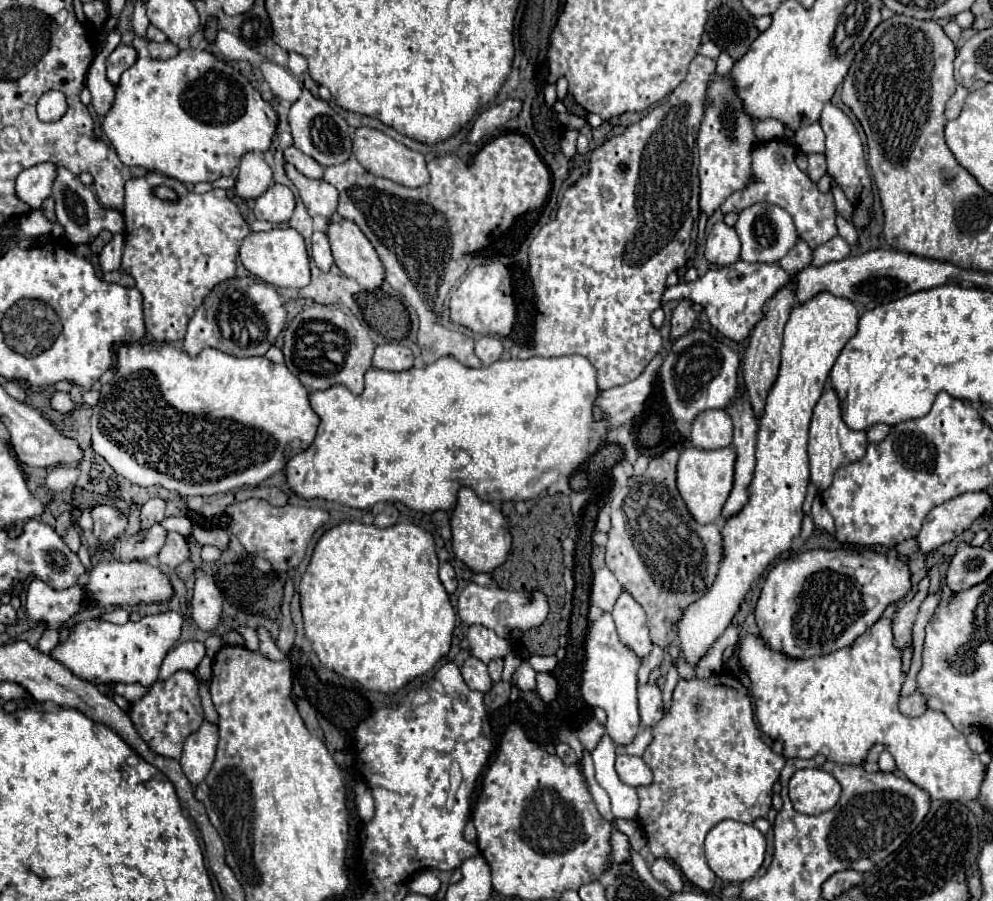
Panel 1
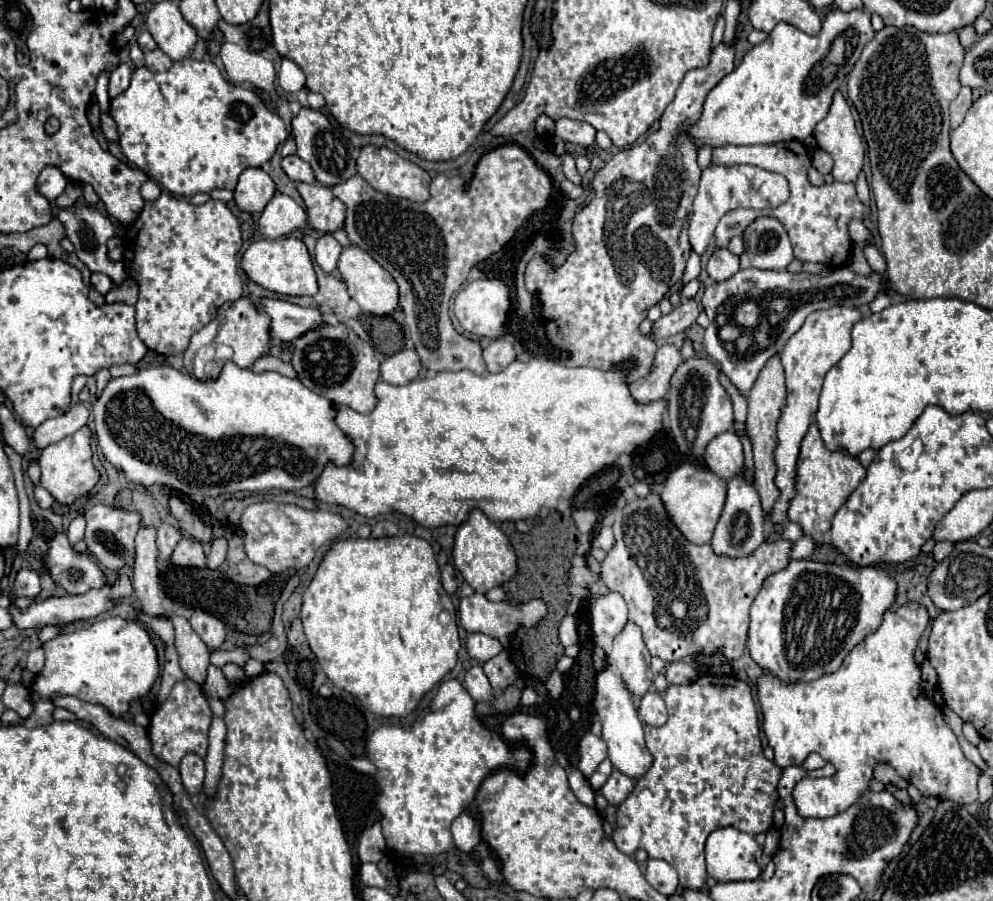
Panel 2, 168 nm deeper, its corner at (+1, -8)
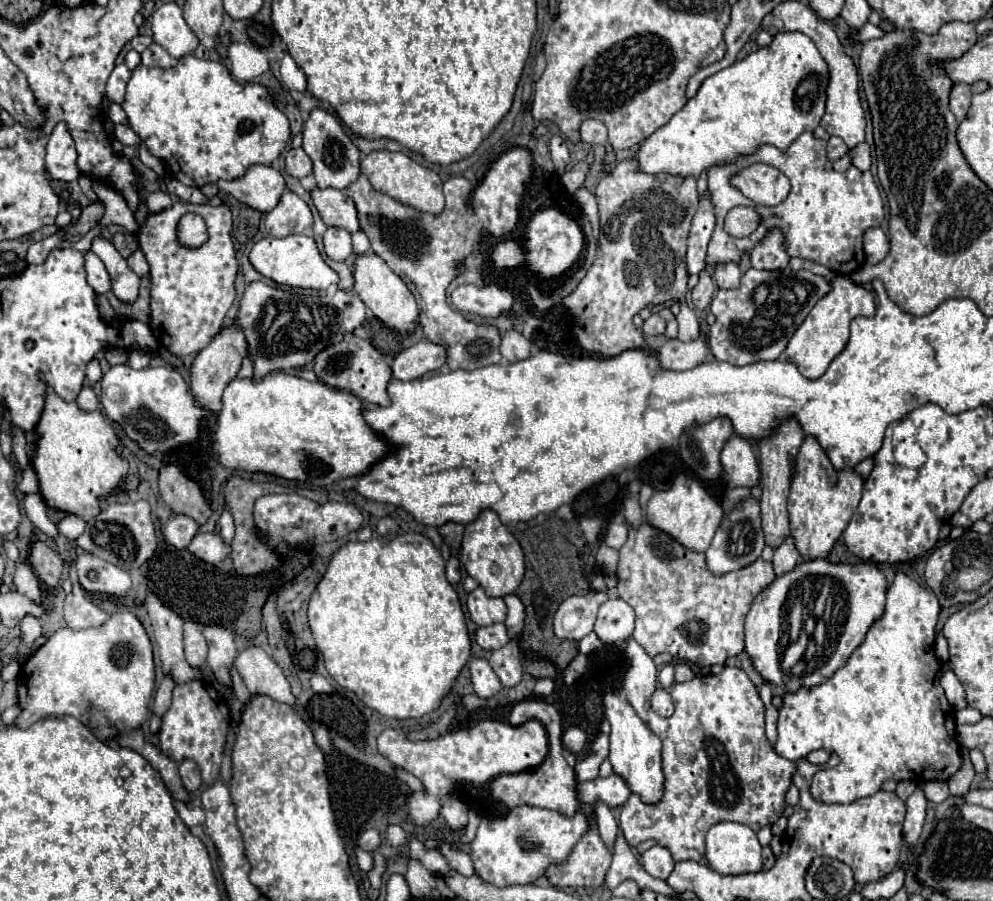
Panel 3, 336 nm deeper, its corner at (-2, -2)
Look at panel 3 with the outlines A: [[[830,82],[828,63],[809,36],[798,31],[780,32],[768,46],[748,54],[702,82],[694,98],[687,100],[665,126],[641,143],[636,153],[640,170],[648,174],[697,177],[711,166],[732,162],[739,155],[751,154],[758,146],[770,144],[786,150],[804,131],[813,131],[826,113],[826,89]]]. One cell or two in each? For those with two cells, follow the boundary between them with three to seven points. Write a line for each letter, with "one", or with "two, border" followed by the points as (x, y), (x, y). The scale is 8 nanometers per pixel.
A: one

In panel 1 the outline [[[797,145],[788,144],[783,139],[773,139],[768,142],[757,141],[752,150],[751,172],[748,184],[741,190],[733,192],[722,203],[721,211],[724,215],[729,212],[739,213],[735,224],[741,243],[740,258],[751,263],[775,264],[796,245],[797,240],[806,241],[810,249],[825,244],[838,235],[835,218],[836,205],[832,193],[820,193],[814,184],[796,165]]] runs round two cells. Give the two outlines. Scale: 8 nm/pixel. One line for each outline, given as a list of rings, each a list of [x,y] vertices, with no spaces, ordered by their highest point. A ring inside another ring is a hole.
[[[773,139],[768,142],[757,141],[752,150],[751,172],[748,184],[741,190],[733,192],[722,203],[721,211],[724,215],[729,212],[741,212],[743,208],[758,203],[775,204],[786,210],[792,218],[798,237],[806,241],[810,249],[825,244],[838,235],[835,218],[836,205],[832,193],[820,193],[814,184],[796,165],[797,145],[788,144],[783,139]]]
[[[758,203],[743,208],[735,224],[741,243],[740,258],[751,263],[775,264],[796,245],[798,232],[790,214],[775,204]]]

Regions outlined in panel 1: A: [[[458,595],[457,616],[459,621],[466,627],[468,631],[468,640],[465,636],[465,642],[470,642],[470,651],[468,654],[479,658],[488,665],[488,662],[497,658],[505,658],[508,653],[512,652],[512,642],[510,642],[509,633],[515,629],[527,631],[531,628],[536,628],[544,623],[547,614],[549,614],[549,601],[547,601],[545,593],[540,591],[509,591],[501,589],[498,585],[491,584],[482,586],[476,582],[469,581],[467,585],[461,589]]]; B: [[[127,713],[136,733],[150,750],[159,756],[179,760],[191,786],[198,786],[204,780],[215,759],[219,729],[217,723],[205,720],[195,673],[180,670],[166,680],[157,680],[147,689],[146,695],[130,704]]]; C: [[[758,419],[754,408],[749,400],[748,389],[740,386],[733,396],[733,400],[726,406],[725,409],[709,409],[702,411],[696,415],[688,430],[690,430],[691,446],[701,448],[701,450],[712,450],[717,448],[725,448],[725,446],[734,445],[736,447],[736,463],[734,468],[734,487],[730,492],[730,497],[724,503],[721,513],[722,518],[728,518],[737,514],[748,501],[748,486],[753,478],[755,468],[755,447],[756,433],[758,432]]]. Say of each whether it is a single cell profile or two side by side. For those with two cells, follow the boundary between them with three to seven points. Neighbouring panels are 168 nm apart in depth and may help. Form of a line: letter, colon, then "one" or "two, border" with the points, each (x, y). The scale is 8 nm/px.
A: two, border (466, 628), (473, 624), (484, 625), (502, 637), (509, 638)
B: two, border (204, 719), (183, 742), (179, 759)
C: two, border (725, 409), (732, 423), (732, 444)

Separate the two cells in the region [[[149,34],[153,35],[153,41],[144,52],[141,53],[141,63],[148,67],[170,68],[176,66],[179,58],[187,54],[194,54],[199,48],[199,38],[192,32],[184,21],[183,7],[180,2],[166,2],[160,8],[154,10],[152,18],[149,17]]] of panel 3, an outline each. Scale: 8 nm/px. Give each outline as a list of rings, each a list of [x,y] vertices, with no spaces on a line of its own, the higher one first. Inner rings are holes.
[[[166,2],[166,4],[162,4],[160,8],[154,10],[154,14],[152,14],[152,18],[149,17],[149,20],[151,24],[149,34],[153,35],[153,42],[162,46],[162,48],[167,50],[174,58],[179,59],[184,55],[194,54],[195,51],[199,49],[199,38],[192,32],[187,22],[184,21],[183,7],[180,2],[178,2],[178,4],[176,4],[176,2]]]
[[[152,41],[152,44],[141,53],[141,63],[148,67],[170,68],[176,66],[179,59],[171,56],[162,46]]]

